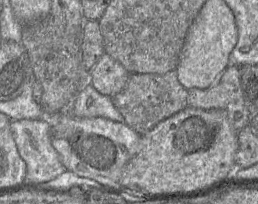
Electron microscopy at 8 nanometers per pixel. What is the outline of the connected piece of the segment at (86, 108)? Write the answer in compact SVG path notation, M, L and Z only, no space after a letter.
M92 85L74 95L73 116L79 118L103 117L125 123L123 116L113 104L112 98L99 93Z

